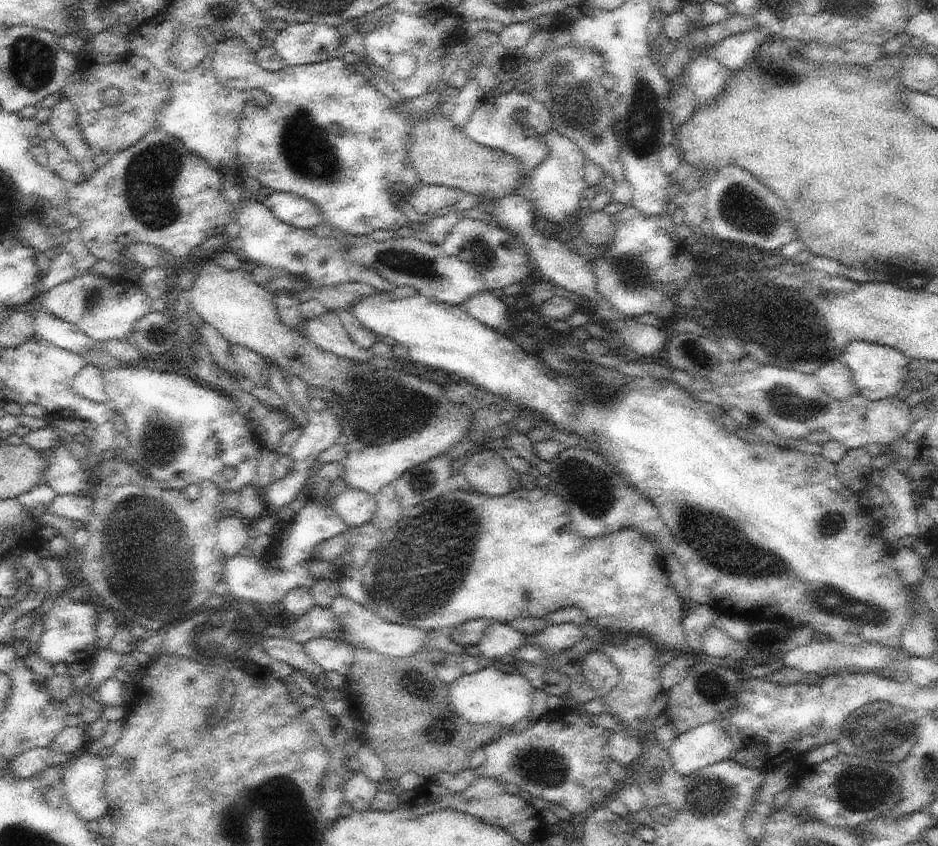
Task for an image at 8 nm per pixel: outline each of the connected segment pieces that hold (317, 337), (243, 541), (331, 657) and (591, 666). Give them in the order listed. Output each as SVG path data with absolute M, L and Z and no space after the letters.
M326 311L323 314L307 320L302 334L324 350L338 356L346 356L354 362L366 362L369 358L368 350L360 348L348 336L340 319L334 312Z
M226 513L216 528L217 546L226 559L238 555L242 548L248 547L248 539L254 533L236 513Z
M316 637L306 642L304 648L308 656L325 671L336 670L344 676L348 676L356 660L354 647L340 639Z
M590 650L582 660L582 674L595 689L600 698L614 690L621 679L621 674L614 661L604 652Z

